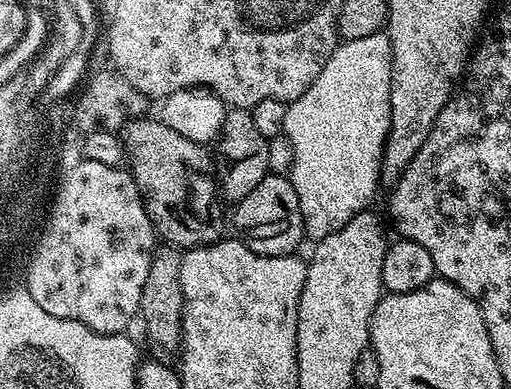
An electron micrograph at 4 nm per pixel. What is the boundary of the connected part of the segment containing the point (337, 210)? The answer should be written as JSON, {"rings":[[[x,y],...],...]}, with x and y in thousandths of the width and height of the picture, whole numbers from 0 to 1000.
{"rings":[[[744,82],[730,93],[714,93],[706,103],[671,103],[658,118],[652,144],[628,175],[620,206],[605,216],[605,226],[577,262],[562,272],[558,288],[558,319],[554,342],[568,355],[573,370],[573,422],[569,424],[568,460],[573,483],[581,494],[581,514],[589,524],[589,555],[593,558],[593,589],[603,604],[611,602],[611,614],[622,617],[675,586],[691,555],[699,555],[706,542],[720,537],[728,527],[726,517],[734,509],[734,486],[746,478],[742,434],[750,419],[750,383],[757,370],[757,342],[765,316],[765,280],[761,278],[761,237],[765,234],[765,116],[757,100],[755,85]]]}

